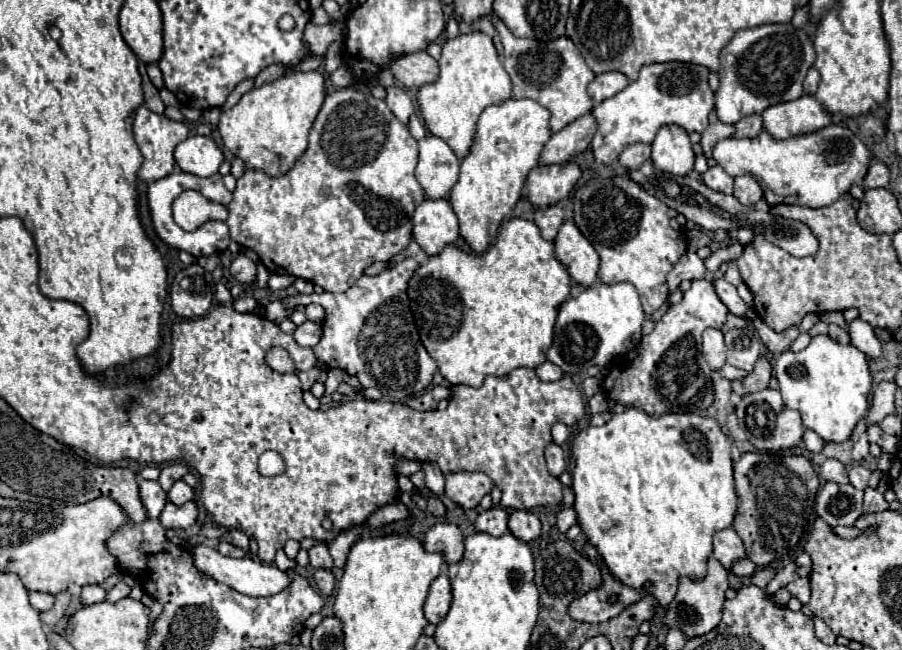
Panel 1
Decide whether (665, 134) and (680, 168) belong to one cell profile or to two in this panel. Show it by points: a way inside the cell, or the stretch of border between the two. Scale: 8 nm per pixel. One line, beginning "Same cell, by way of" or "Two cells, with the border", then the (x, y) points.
Same cell, by way of (671, 151)

